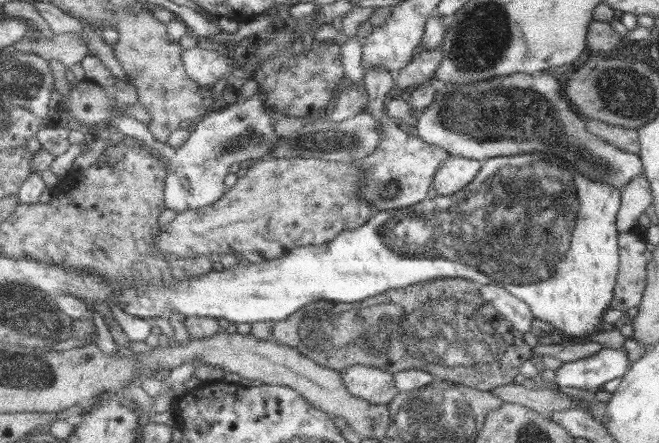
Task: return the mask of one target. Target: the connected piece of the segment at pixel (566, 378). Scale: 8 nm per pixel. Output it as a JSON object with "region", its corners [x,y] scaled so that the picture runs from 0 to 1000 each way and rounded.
{"region":[[[914,783],[912,790],[866,817],[851,822],[841,835],[841,862],[847,871],[869,871],[894,880],[923,858],[944,851],[958,826],[950,792]]]}

